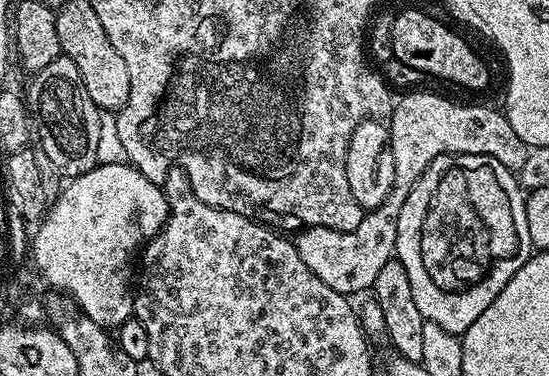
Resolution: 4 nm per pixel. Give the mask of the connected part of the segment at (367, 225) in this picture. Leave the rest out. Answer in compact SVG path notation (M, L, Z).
M406 93L402 98L397 98L396 104L393 106L392 112L388 118L388 128L390 131L390 146L392 147L392 159L394 160L394 186L388 195L388 199L384 199L384 203L380 203L380 207L369 210L363 216L360 227L356 227L350 233L344 231L336 231L332 227L320 227L319 225L307 225L301 230L299 237L293 238L294 246L298 252L298 257L304 259L304 267L308 267L308 271L312 271L312 275L316 275L316 279L320 279L320 283L328 283L328 287L332 287L332 291L337 293L345 293L347 295L355 295L354 293L362 293L373 290L376 283L376 274L384 267L384 263L388 263L395 256L394 248L396 247L396 227L400 219L400 207L404 207L404 199L408 199L408 195L412 191L412 187L420 179L420 175L432 163L432 159L436 159L445 153L467 153L468 155L488 155L492 159L496 159L500 163L504 163L504 167L519 171L527 159L531 146L524 143L524 139L520 139L520 135L516 135L516 131L512 131L512 123L508 123L505 112L489 109L486 105L461 105L458 101L449 101L446 97L441 97L438 93Z

